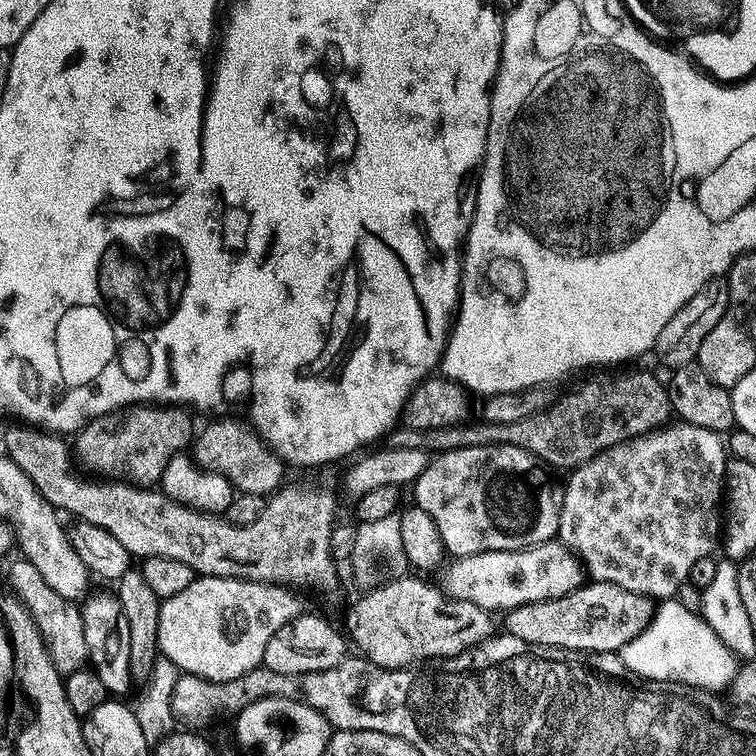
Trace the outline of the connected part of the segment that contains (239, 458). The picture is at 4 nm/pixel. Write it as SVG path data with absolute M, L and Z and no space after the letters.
M216 418L213 424L208 424L204 429L199 429L198 435L195 437L194 443L190 448L190 455L201 468L210 470L214 474L222 474L222 478L226 478L232 483L233 489L237 493L245 492L246 494L258 494L267 497L276 491L285 483L284 471L286 465L276 453L269 448L268 441L265 437L260 436L251 423L240 420L224 420L228 418Z

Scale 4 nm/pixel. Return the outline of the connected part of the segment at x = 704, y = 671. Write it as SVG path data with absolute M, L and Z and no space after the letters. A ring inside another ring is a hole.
M669 598L663 603L659 605L653 611L652 618L649 620L647 626L645 628L641 629L640 632L636 633L635 636L633 636L632 640L626 642L623 646L621 646L619 650L619 658L622 663L626 665L630 671L636 673L638 676L644 677L645 680L649 682L667 682L669 684L689 684L691 688L706 688L709 690L720 690L716 688L724 688L727 689L729 685L731 685L732 680L736 677L736 671L738 669L738 660L737 657L732 655L732 652L721 642L721 640L718 638L718 634L714 634L714 630L710 630L710 626L706 623L703 616L697 614L695 611L692 612L690 609L687 608L684 604L679 604L679 599L676 598Z

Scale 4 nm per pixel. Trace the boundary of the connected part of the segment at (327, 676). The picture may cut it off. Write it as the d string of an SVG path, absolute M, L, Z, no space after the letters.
M348 658L343 664L330 670L311 672L299 677L299 695L304 703L318 709L333 729L342 732L381 732L383 728L392 728L392 724L384 720L384 704L368 704L369 661L363 658L355 659Z

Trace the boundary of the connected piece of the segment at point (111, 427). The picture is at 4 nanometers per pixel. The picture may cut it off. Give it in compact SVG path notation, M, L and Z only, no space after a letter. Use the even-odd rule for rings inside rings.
M149 402L118 408L115 412L106 413L105 416L95 416L93 420L88 421L83 428L75 433L75 455L81 465L84 463L86 467L101 472L101 477L119 478L123 483L137 486L159 485L162 470L166 470L166 462L170 462L170 458L181 455L193 443L194 428L192 432L191 414L193 415L184 406Z

